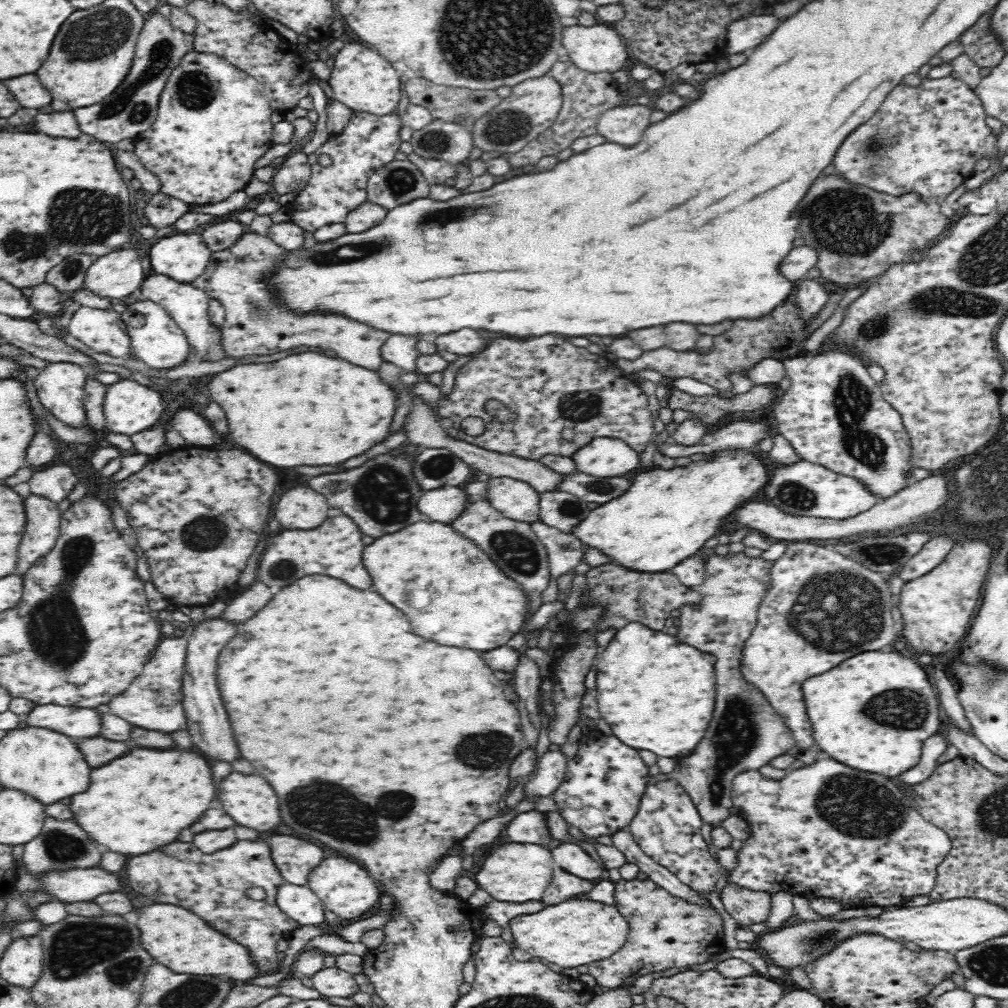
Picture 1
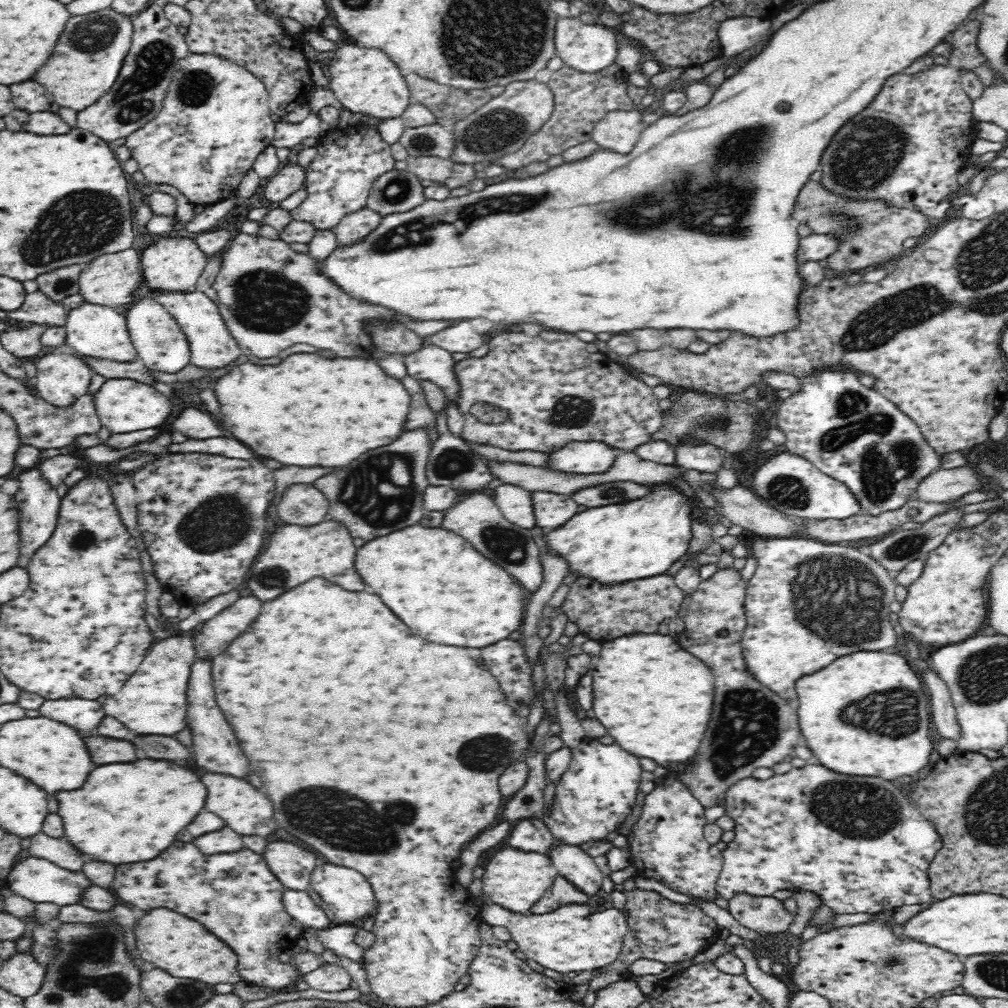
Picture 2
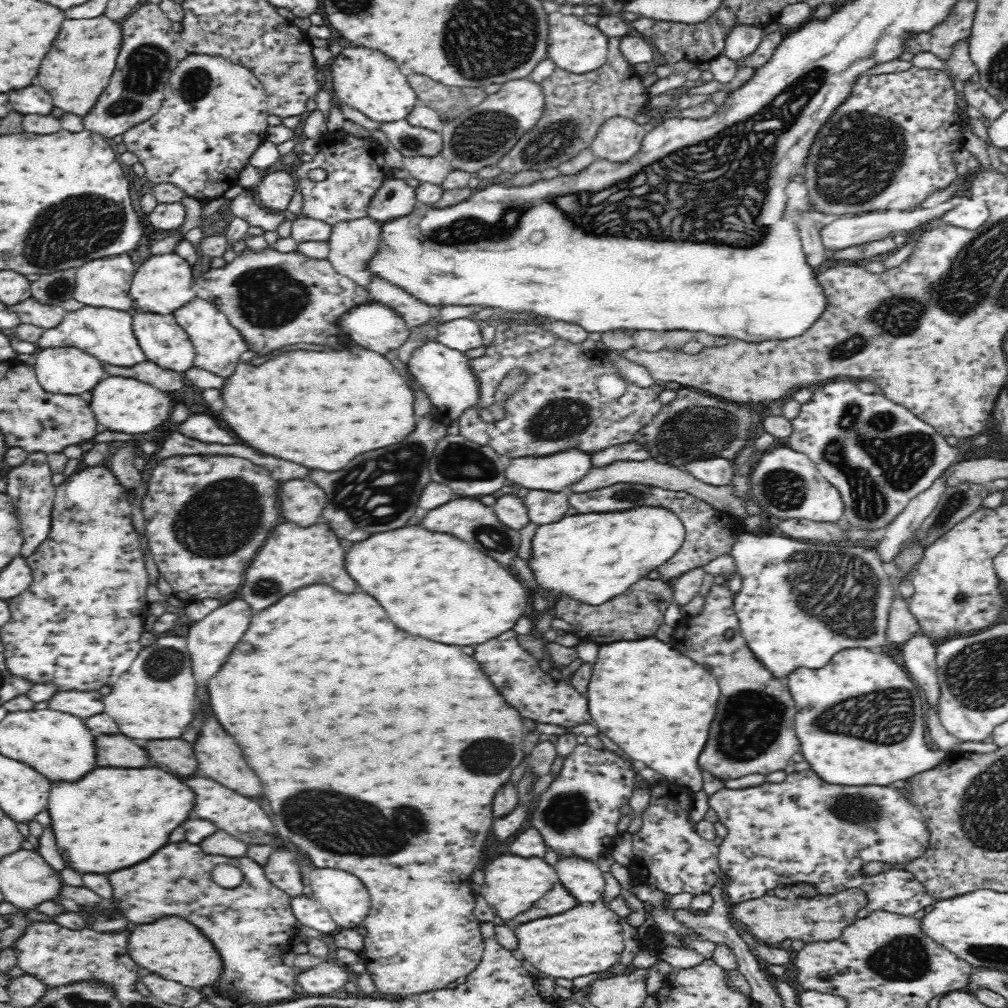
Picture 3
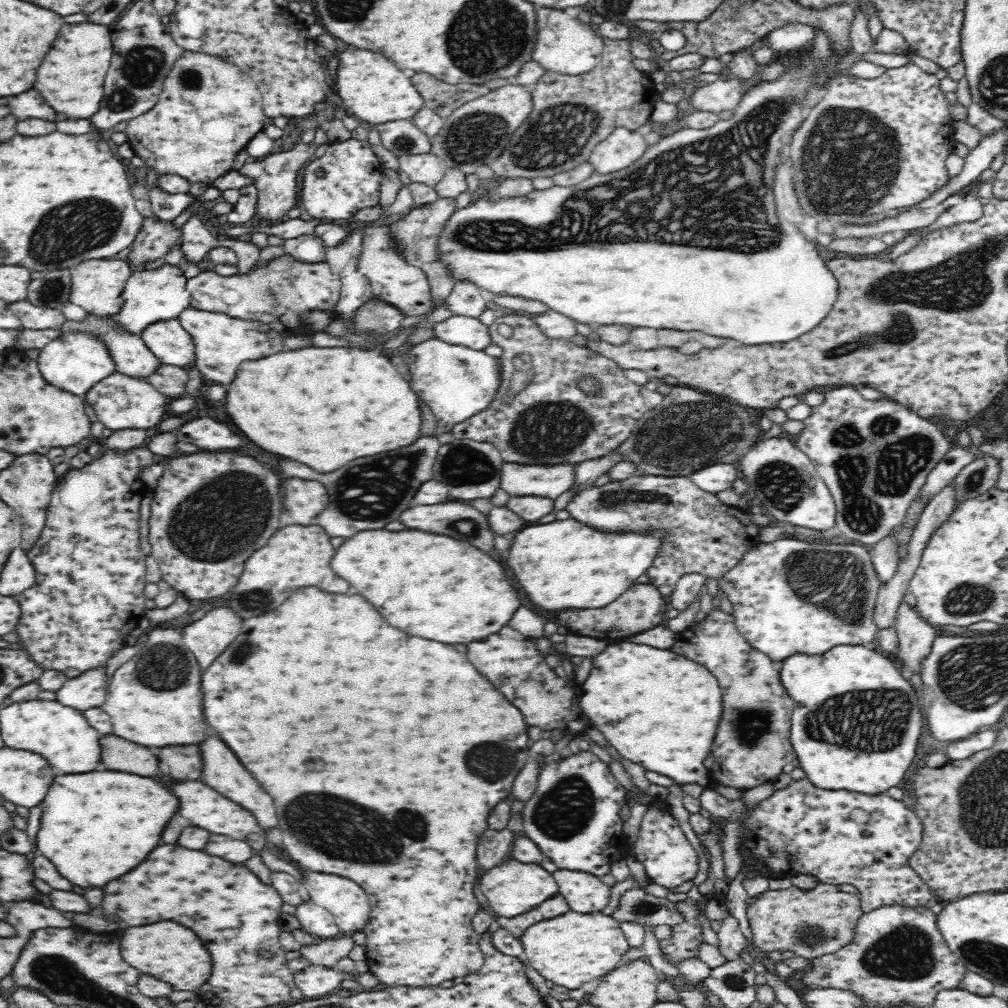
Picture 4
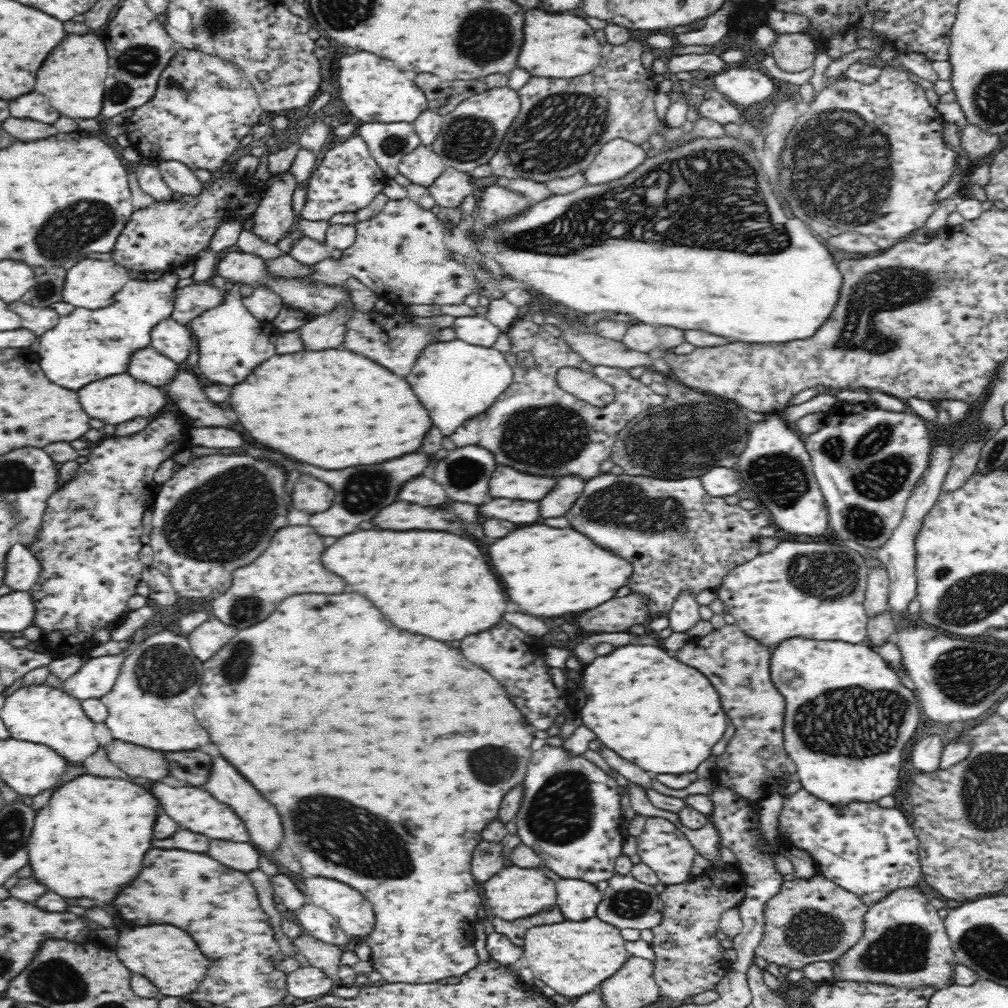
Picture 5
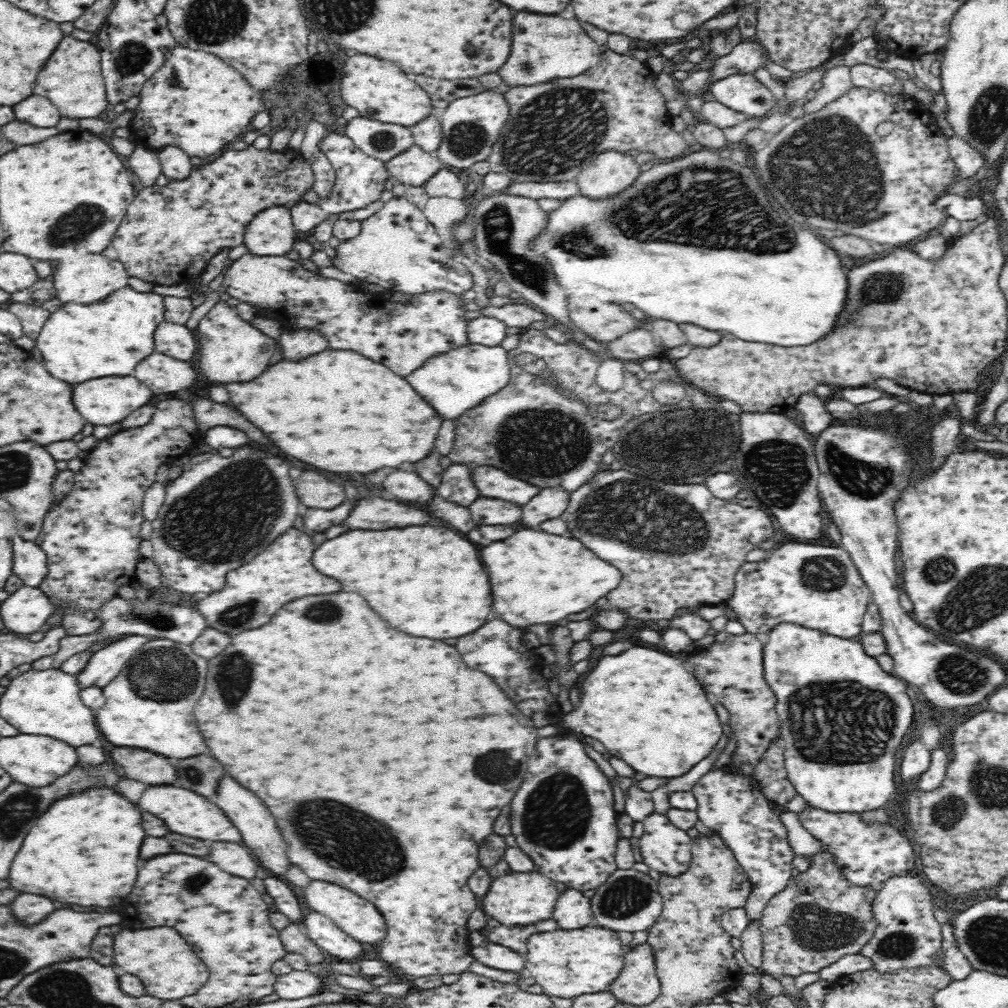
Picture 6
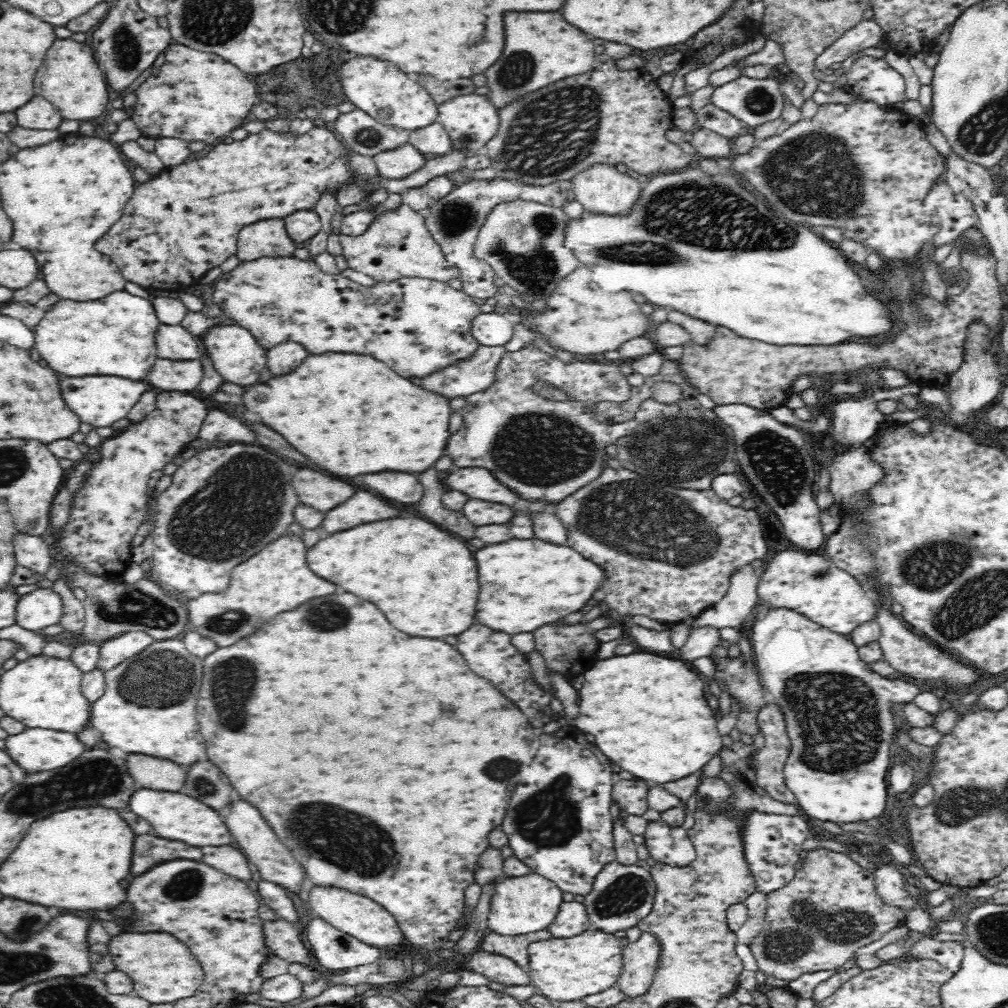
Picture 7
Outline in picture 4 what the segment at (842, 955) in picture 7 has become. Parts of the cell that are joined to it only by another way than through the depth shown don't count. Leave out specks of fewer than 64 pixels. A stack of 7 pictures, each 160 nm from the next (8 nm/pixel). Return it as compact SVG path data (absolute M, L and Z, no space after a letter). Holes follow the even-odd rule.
M819 883L811 890L801 890L796 886L788 890L769 890L760 894L746 908L746 917L755 946L767 954L774 950L791 950L796 953L796 956L802 956L805 959L818 958L846 946L852 940L854 928L862 915L861 894L855 887L848 884L830 886Z

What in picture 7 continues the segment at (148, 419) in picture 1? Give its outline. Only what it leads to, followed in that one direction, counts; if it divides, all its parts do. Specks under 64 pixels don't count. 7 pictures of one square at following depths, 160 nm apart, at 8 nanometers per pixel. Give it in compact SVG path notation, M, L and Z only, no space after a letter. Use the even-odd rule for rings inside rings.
M59 376L59 387L62 391L64 402L68 408L80 416L82 422L92 426L112 426L114 422L122 420L130 408L140 400L140 394L148 390L144 382L138 380L122 380L118 376L82 376L70 378Z

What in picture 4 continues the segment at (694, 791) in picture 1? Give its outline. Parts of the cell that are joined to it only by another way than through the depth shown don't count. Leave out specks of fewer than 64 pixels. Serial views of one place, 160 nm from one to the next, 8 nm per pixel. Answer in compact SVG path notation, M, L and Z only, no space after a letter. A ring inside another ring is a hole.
M713 608L704 620L687 630L678 632L676 638L682 638L682 640L678 640L672 646L672 652L678 652L680 656L686 656L706 666L710 672L714 672L714 676L718 678L722 686L724 712L722 712L722 718L720 718L720 724L714 736L714 744L712 744L714 768L710 770L710 775L720 784L732 788L751 789L764 782L775 780L779 774L790 768L790 762L797 756L789 737L791 735L791 716L796 702L782 685L780 679L782 663L771 661L764 653L751 647L738 631L733 614L726 613L721 608Z

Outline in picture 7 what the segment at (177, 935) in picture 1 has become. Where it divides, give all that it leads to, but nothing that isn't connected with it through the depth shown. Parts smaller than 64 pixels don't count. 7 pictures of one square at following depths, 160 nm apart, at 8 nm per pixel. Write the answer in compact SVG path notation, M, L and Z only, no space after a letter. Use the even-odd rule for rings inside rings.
M126 932L110 940L110 954L116 970L126 972L134 980L134 992L152 1004L175 1003L180 998L194 996L202 984L202 968L190 954L188 946L166 932Z

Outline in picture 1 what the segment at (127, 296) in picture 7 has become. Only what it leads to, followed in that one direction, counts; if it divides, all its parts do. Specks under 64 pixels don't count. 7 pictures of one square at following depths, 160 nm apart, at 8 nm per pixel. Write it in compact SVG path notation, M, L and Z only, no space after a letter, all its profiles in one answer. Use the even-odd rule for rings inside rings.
M198 233L169 234L151 246L150 260L158 274L192 283L209 264L211 250ZM55 362L40 370L35 378L34 386L39 403L42 404L48 414L51 414L54 419L62 422L67 427L86 429L85 382L87 375L88 371L79 364Z

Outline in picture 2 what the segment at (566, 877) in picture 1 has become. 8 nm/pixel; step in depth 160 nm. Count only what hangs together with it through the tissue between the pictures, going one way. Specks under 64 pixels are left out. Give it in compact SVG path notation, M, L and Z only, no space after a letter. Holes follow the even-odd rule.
M558 876L554 880L552 888L546 892L546 896L542 900L538 900L538 904L534 904L534 908L530 910L530 913L552 912L554 908L560 908L562 904L586 904L588 900L588 894L582 894L564 876Z

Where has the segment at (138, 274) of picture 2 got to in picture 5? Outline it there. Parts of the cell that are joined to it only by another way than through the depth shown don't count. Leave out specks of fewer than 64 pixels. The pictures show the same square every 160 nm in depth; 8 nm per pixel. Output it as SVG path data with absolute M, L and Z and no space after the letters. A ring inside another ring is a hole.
M90 256L78 263L67 266L63 288L63 301L75 308L98 310L113 303L114 295L129 280L128 269L113 260L101 260L99 256Z

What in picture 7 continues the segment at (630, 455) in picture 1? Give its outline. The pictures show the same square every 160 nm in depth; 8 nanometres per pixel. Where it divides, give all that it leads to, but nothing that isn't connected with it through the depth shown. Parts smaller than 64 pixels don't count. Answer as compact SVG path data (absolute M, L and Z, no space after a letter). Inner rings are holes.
M460 468L446 476L446 484L468 494L470 498L500 502L508 506L518 502L518 494L494 478L494 474L486 468Z

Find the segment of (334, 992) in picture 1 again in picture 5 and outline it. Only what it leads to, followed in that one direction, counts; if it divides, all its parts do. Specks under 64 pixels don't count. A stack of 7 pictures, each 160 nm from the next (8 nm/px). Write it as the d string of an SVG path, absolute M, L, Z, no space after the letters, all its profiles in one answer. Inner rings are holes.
M301 966L298 970L287 973L289 993L298 1001L315 1000L331 994L336 986L321 968L315 966Z

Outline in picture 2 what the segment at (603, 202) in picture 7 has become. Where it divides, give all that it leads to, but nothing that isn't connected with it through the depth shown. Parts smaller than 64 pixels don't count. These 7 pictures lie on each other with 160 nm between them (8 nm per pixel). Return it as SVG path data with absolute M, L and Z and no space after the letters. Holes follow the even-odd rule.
M641 107L608 112L595 124L592 140L599 148L628 154L647 128L643 115Z

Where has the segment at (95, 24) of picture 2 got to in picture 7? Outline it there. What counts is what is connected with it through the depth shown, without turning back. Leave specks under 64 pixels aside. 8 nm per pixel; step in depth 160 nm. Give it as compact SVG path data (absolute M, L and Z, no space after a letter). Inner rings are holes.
M56 40L34 80L34 94L52 102L68 120L92 120L104 114L110 98L92 48L74 40Z

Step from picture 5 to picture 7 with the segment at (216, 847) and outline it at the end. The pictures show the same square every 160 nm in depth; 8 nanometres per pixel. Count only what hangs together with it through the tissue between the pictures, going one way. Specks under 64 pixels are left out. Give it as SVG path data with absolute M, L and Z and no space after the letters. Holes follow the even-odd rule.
M218 846L218 848L202 848L204 858L202 862L222 870L224 874L234 876L242 881L248 881L252 878L252 872L248 867L249 860L240 849L232 846Z

